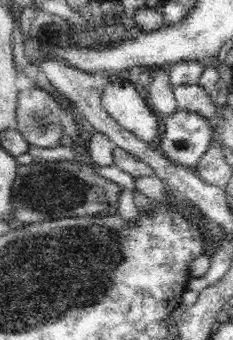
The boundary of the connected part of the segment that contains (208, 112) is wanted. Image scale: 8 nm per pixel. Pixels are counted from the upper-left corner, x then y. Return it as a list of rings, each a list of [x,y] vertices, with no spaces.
[[[199,84],[172,85],[172,89],[174,89],[173,93],[178,110],[183,108],[187,111],[200,112],[209,121],[209,126],[213,127],[216,125],[215,115],[217,115],[217,112],[215,112],[215,109],[217,109],[217,106],[213,104],[213,100],[211,100],[207,91],[202,86],[199,86]]]

